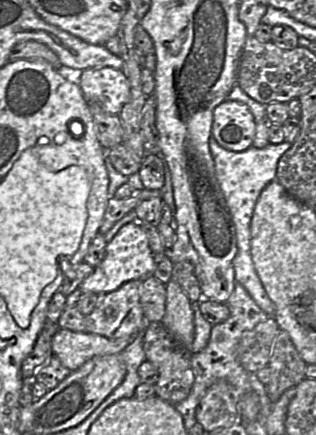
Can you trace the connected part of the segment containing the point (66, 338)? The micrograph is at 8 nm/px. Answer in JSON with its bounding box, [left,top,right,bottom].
[52,328,137,372]

